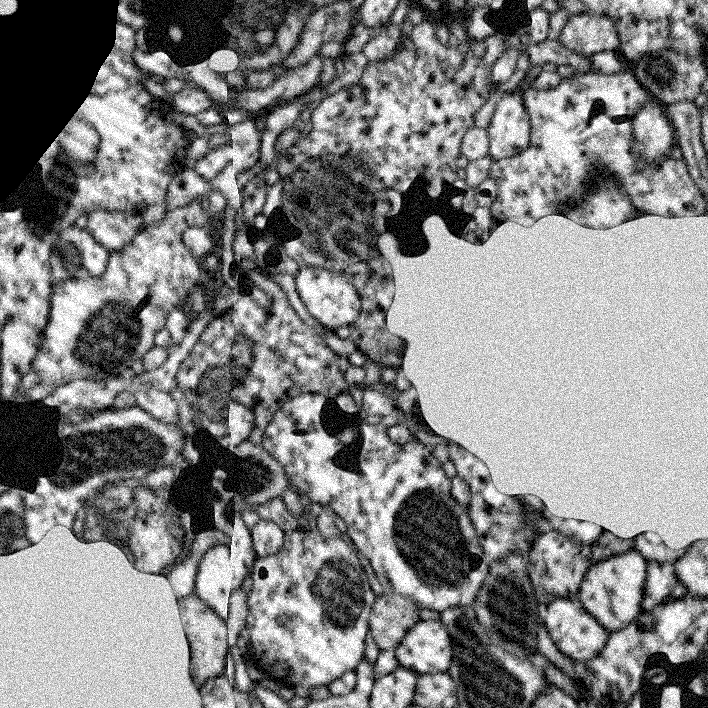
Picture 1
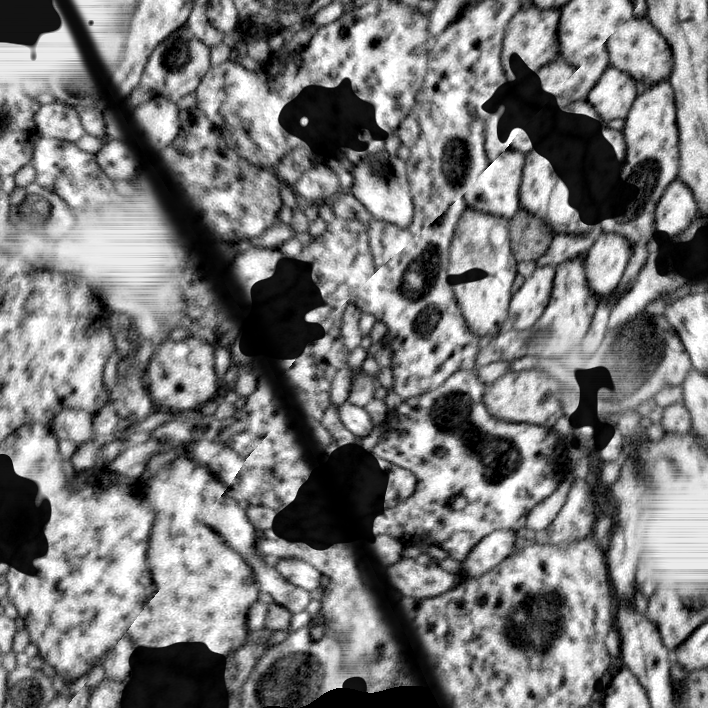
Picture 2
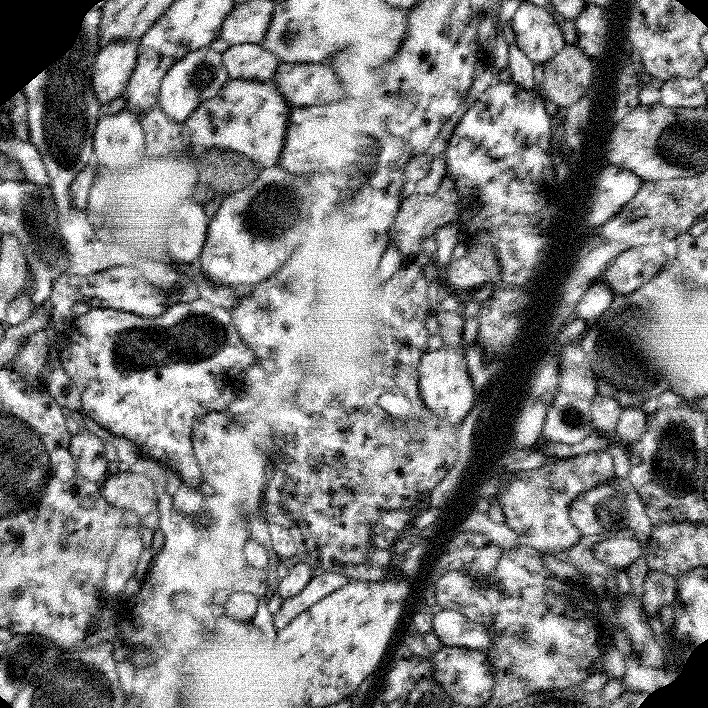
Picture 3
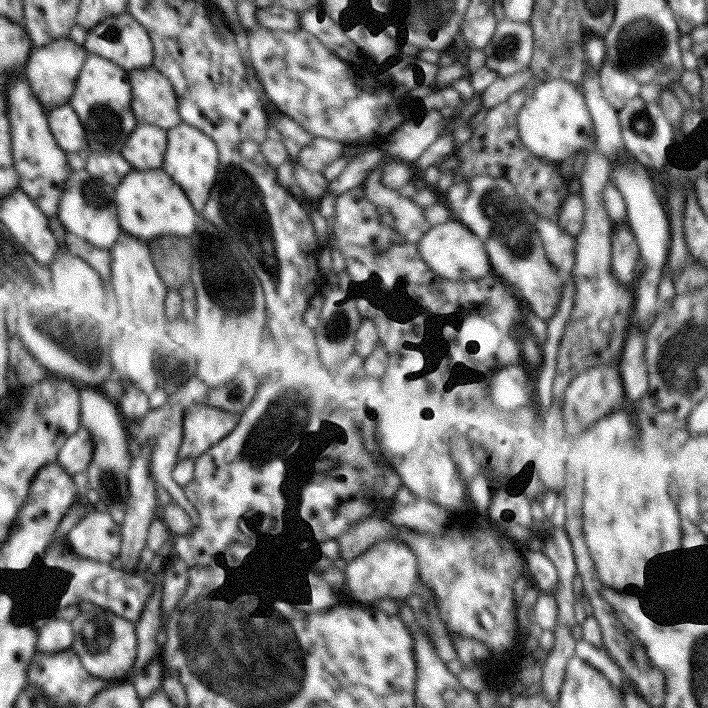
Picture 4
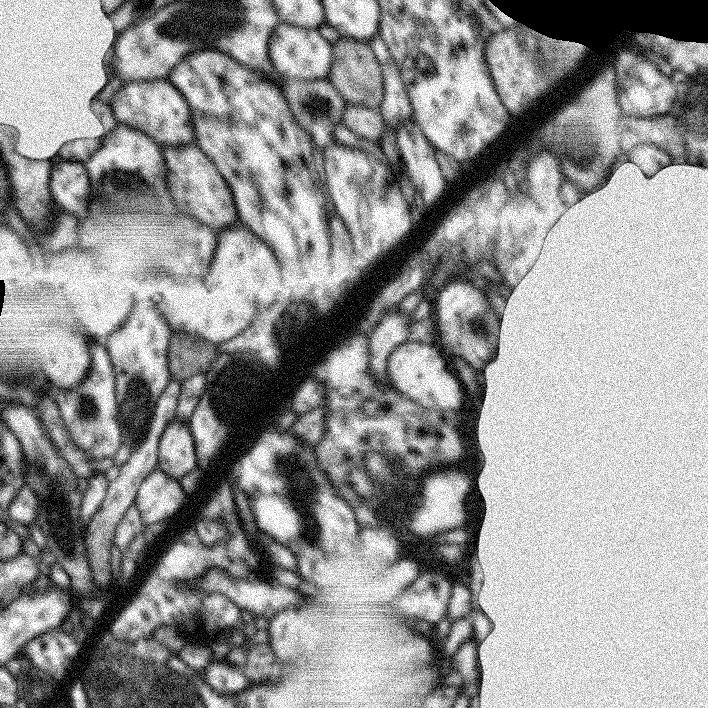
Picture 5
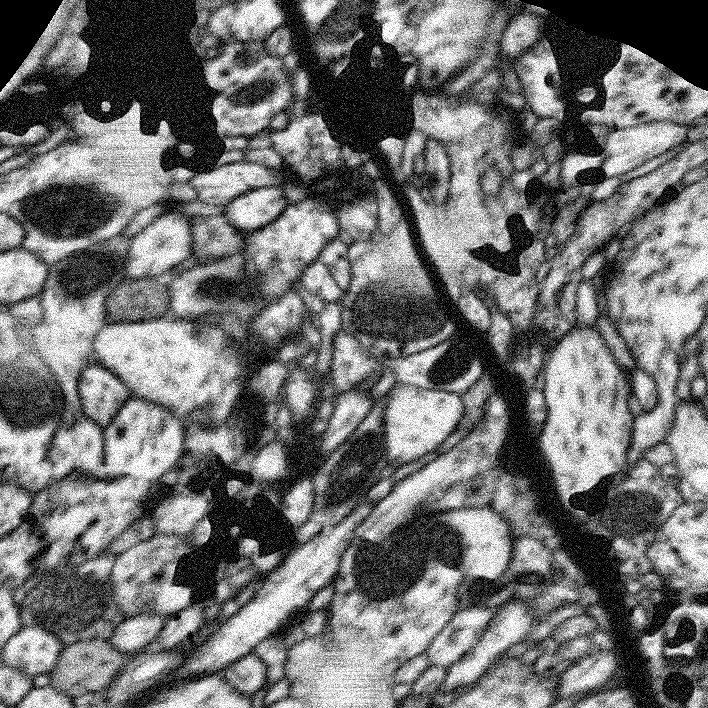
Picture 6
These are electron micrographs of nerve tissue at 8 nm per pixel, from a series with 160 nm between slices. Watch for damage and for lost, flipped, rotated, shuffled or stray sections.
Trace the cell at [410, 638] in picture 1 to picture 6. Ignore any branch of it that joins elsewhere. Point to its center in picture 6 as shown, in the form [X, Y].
[34, 652]

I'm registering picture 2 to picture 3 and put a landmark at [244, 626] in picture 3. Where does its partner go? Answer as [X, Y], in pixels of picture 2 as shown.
[300, 594]

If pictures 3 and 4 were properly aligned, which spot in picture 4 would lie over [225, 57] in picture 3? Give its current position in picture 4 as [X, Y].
[98, 170]

